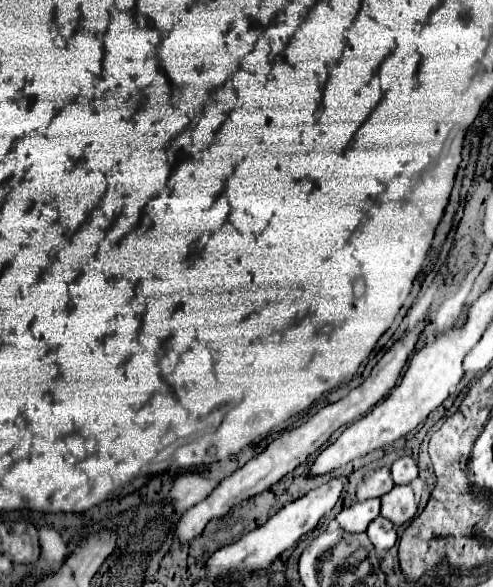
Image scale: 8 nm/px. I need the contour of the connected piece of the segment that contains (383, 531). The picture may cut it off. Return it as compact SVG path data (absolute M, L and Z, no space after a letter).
M377 517L369 527L367 527L367 535L373 543L373 547L377 551L385 551L391 549L397 541L397 531L395 525L391 521L387 521L385 517Z

